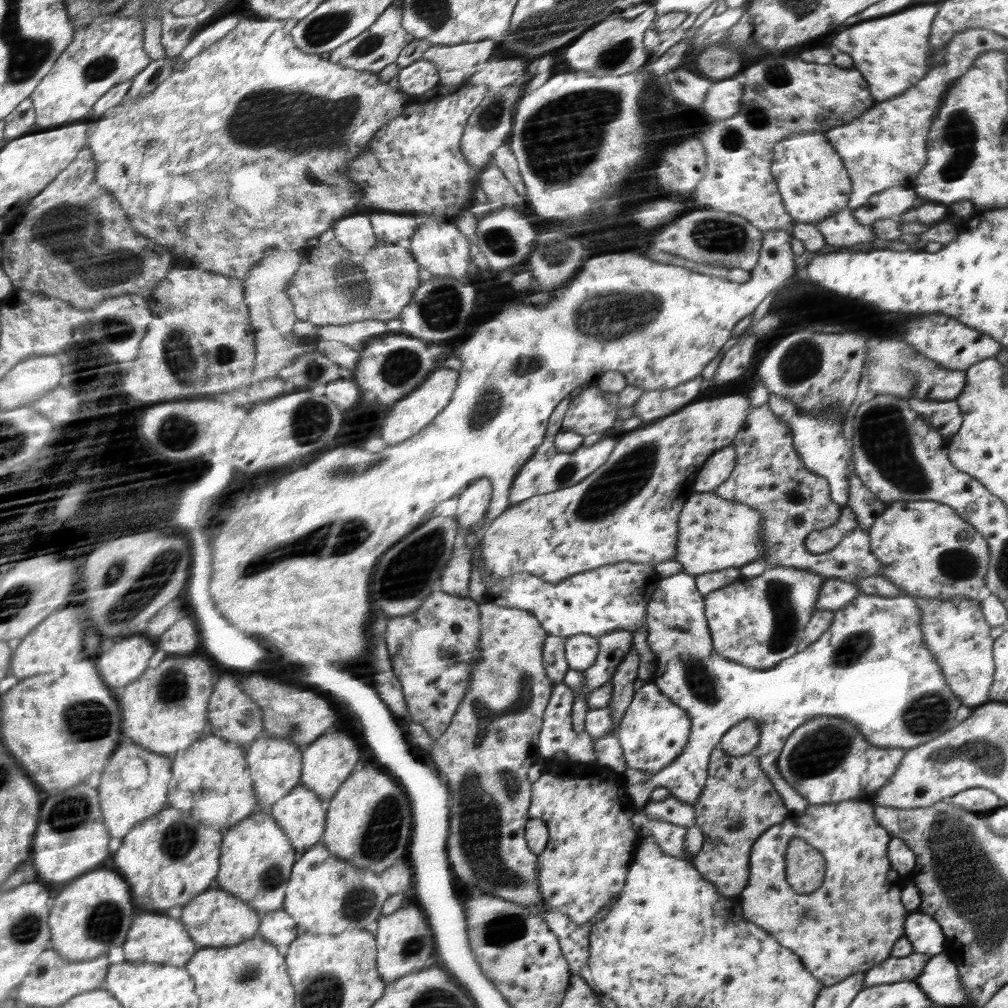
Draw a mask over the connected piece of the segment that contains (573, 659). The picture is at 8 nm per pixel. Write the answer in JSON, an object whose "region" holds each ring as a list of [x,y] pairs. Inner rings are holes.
{"region":[[[573,635],[564,642],[565,657],[570,670],[584,671],[599,656],[599,640],[589,635]]]}

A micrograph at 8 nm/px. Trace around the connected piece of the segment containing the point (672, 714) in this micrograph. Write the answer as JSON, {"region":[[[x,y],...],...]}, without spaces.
{"region":[[[645,682],[634,696],[620,720],[616,731],[623,747],[628,768],[656,775],[672,763],[691,738],[691,717],[687,709],[680,708],[657,684]]]}

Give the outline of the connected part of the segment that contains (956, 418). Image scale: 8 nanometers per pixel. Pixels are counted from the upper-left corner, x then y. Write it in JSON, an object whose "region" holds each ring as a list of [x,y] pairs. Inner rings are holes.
{"region":[[[911,398],[910,407],[919,416],[924,417],[935,426],[947,440],[958,434],[963,424],[963,411],[958,400],[918,400]]]}

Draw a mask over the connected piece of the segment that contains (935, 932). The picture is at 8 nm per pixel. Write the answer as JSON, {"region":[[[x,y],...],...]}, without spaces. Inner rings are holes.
{"region":[[[908,912],[904,936],[912,943],[914,953],[924,953],[931,957],[944,952],[947,937],[940,923],[922,912]]]}

